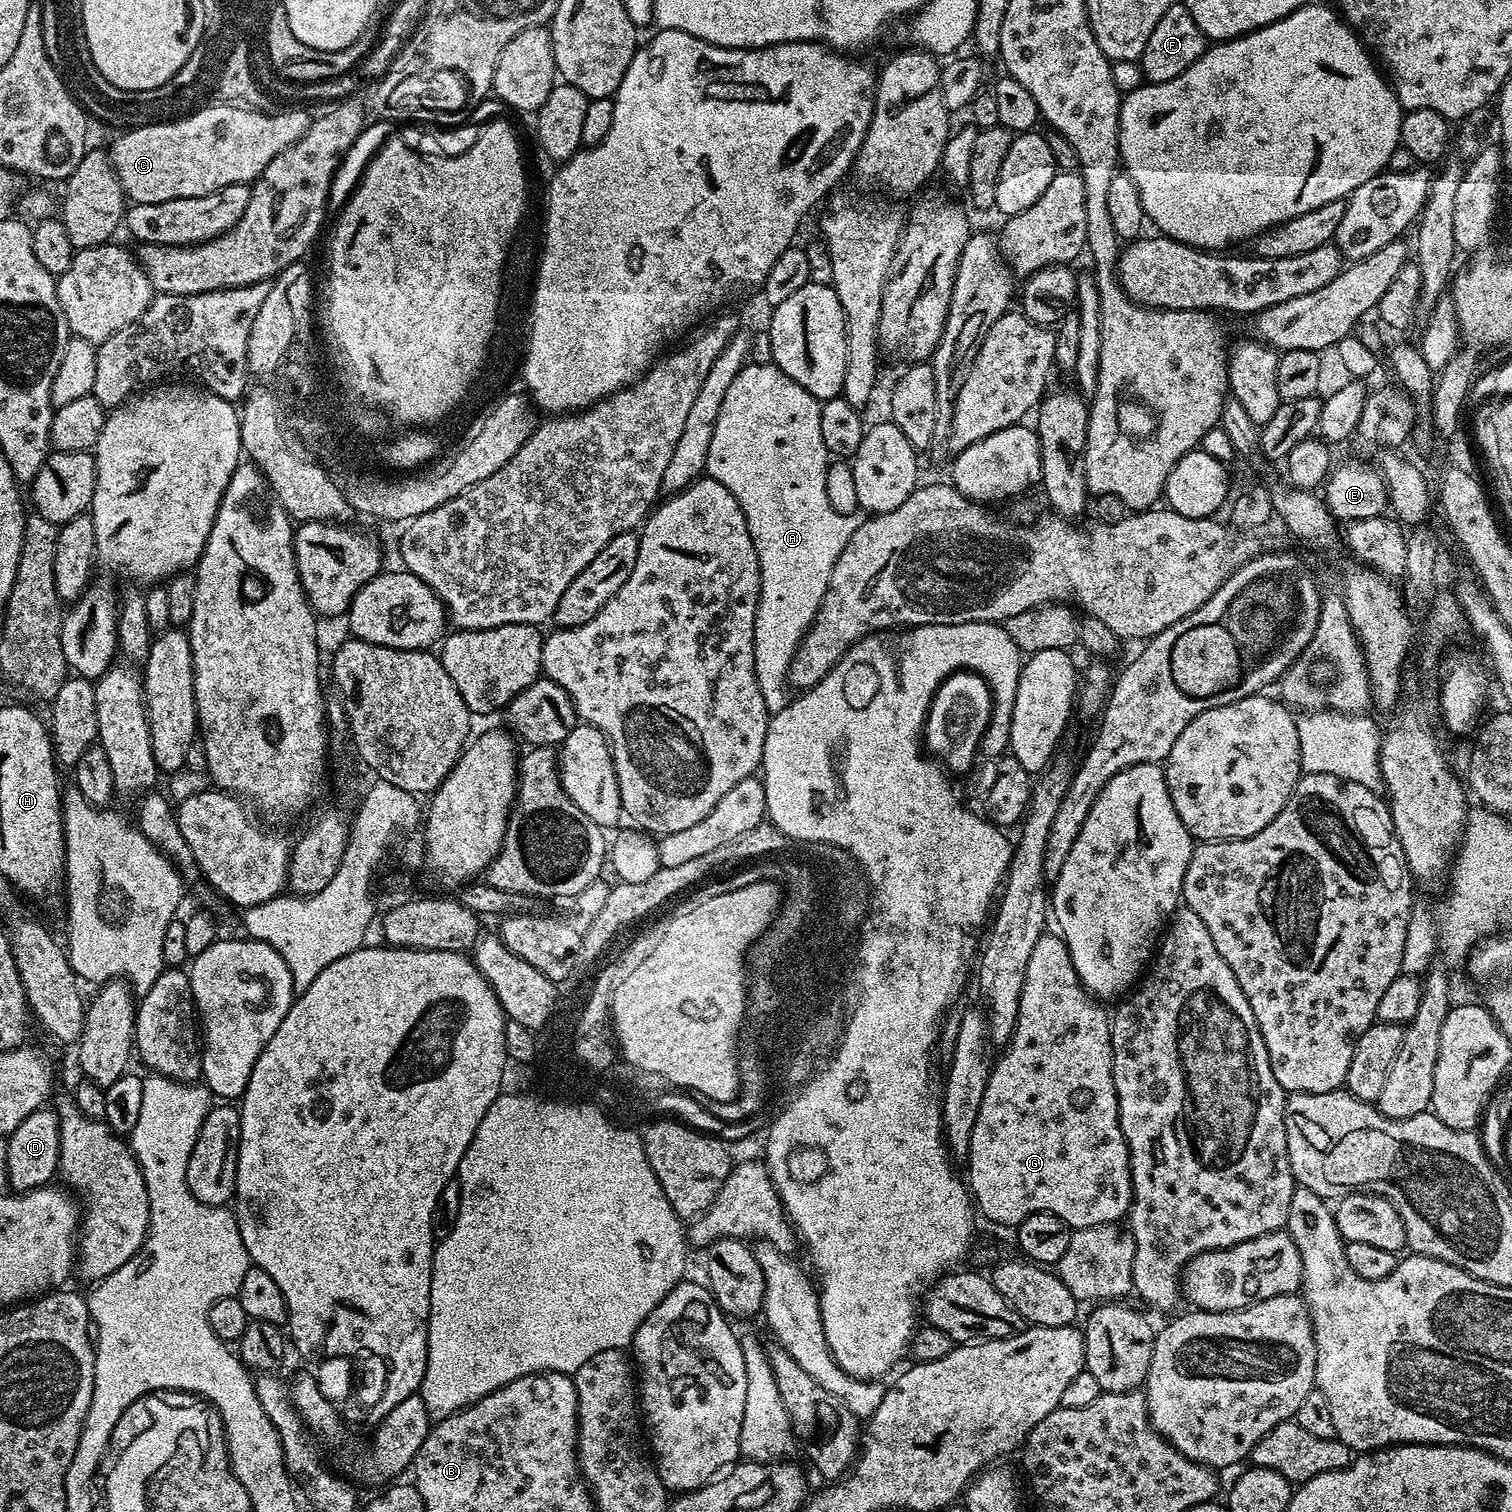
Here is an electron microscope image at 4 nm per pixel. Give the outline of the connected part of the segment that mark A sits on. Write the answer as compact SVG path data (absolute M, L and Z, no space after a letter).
M749 362L738 374L738 378L734 378L734 382L730 382L730 390L726 390L726 398L722 398L722 410L718 410L718 422L714 422L714 438L710 438L707 475L713 480L722 482L722 486L726 486L726 490L730 490L730 494L734 494L738 506L742 506L742 514L746 518L746 526L750 530L754 550L758 554L760 601L754 618L754 670L758 678L758 690L762 690L762 698L766 702L769 713L780 712L790 703L789 689L786 687L788 667L792 665L792 659L796 653L796 647L800 645L800 640L816 621L820 603L826 594L826 586L830 582L830 570L834 570L834 562L838 562L838 554L842 554L842 550L846 550L846 542L850 542L858 523L855 515L838 514L838 510L834 510L834 506L830 506L830 498L826 498L826 470L830 463L830 454L826 450L826 442L822 442L820 405L821 401L816 400L814 394L802 390L802 386L798 386L798 382L794 382L794 378L790 378L775 364Z

